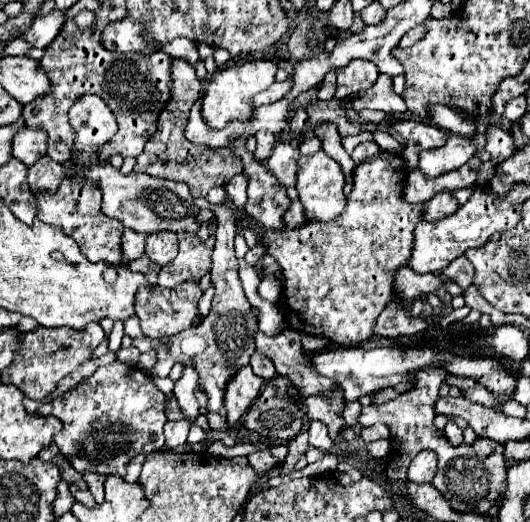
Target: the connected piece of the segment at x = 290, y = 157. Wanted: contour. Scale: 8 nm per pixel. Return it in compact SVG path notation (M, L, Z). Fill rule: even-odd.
M277 143L271 157L267 159L267 169L277 177L283 187L295 187L299 149L293 149L289 143Z

